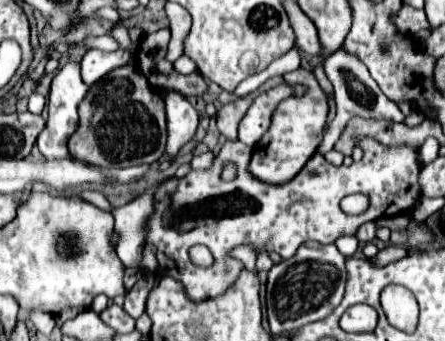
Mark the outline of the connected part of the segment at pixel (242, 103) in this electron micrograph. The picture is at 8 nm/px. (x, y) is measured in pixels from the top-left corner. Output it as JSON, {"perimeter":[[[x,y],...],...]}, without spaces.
{"perimeter":[[[259,91],[243,97],[243,99],[235,99],[233,103],[223,105],[223,107],[217,111],[217,127],[219,127],[219,131],[221,131],[223,137],[227,137],[227,139],[237,139],[237,125],[239,125],[241,117],[245,115],[247,105],[251,103],[251,99],[253,99],[257,93],[259,93]]]}

